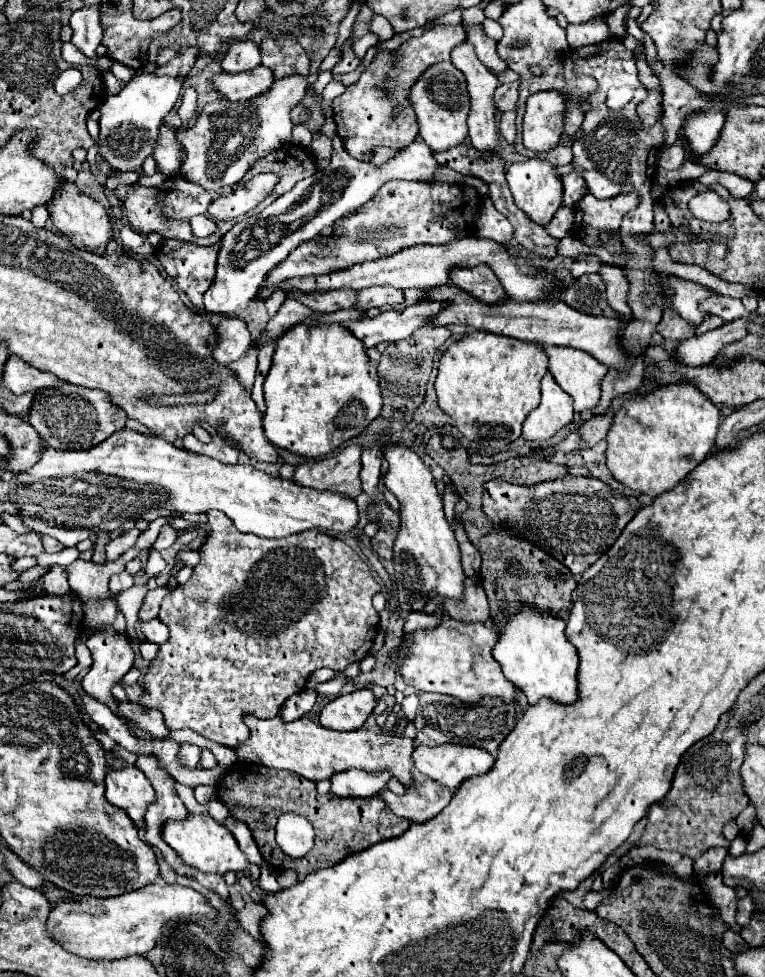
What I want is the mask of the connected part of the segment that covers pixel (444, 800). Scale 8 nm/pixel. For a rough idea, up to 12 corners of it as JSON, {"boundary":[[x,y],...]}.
{"boundary":[[413,768],[403,796],[379,794],[413,824],[437,816],[453,796]]}

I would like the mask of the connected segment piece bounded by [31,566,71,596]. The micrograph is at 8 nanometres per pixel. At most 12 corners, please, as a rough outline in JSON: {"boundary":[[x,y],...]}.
{"boundary":[[53,566],[39,586],[47,594],[65,595],[71,592],[61,566]]}

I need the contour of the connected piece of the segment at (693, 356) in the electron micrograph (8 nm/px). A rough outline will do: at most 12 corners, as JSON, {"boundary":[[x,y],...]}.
{"boundary":[[747,320],[689,338],[675,350],[679,362],[701,366],[747,334]]}

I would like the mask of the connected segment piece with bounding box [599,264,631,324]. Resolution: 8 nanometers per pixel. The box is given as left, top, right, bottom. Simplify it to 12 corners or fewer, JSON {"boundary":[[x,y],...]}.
{"boundary":[[601,264],[599,276],[605,280],[609,306],[625,314],[627,306],[629,284],[619,266]]}

